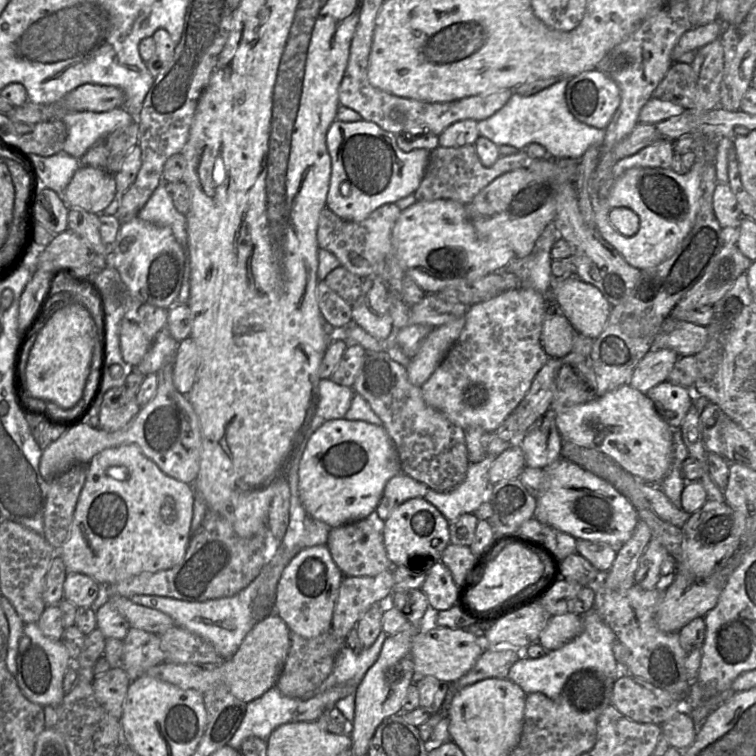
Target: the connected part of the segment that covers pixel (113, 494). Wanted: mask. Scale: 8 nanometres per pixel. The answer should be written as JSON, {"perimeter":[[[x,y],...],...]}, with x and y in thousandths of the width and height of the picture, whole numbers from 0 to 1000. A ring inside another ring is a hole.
{"perimeter":[[[165,587],[156,591],[142,593],[124,603],[115,615],[115,631],[101,668],[91,710],[79,728],[75,729],[75,733],[82,738],[89,758],[103,758],[119,762],[135,776],[139,774],[151,774],[188,758],[205,758],[229,751],[243,738],[253,712],[257,660],[258,649],[253,640],[239,638],[220,628],[205,611],[190,602],[181,589]]]}

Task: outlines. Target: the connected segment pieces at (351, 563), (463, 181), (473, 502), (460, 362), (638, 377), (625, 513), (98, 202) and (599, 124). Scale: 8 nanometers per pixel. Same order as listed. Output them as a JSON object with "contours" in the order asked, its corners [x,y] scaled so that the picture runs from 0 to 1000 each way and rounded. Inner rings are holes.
{"contours":[[[[485,687],[438,698],[431,721],[456,763],[497,762],[512,753],[519,753],[519,745],[511,731],[507,706],[496,701]]],[[[619,190],[608,194],[585,194],[579,193],[571,200],[569,200],[566,218],[561,230],[561,234],[548,254],[548,259],[552,266],[571,266],[579,263],[593,263],[608,267],[611,270],[618,270],[626,265],[626,262],[647,242],[649,242],[653,237],[663,233],[669,228],[675,228],[684,224],[698,222],[708,213],[713,213],[714,210],[708,210],[701,208],[694,197],[687,198],[681,204],[663,206],[657,210],[657,213],[648,221],[643,221],[635,213],[635,209],[630,201],[630,196],[627,190]]],[[[643,603],[630,614],[622,614],[612,638],[602,647],[582,652],[567,647],[561,660],[575,669],[594,689],[616,679],[627,679],[643,661],[649,646],[647,622],[656,604]]],[[[684,380],[644,398],[622,403],[614,417],[615,431],[604,451],[556,512],[563,534],[611,567],[635,566],[642,571],[657,567],[680,545],[698,519],[706,499],[728,474],[716,455],[721,402],[721,390],[702,380]]],[[[861,462],[844,479],[832,509],[854,521],[865,511],[882,503],[898,470],[888,462]]],[[[745,604],[720,622],[724,646],[708,659],[706,685],[714,692],[762,713],[799,717],[815,725],[835,712],[845,688],[843,675],[811,642]]],[[[107,218],[82,257],[91,274],[134,283],[153,261],[152,230]]],[[[790,91],[753,104],[747,130],[753,147],[763,159],[799,172],[821,135],[817,112]]]]}

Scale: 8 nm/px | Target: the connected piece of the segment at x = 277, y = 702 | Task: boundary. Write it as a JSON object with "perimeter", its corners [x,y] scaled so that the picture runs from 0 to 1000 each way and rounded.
{"perimeter":[[[365,907],[358,909],[347,921],[325,931],[321,952],[302,985],[317,993],[320,983],[329,975],[353,980],[361,966],[386,954],[401,926],[380,922]]]}

